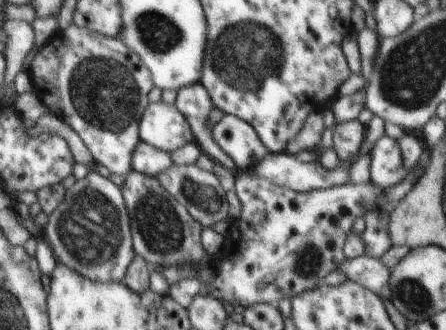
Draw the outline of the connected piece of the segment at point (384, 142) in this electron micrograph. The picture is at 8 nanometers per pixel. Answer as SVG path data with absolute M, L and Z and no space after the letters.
M384 135L370 151L371 182L379 189L397 186L410 173L403 164L398 140Z

